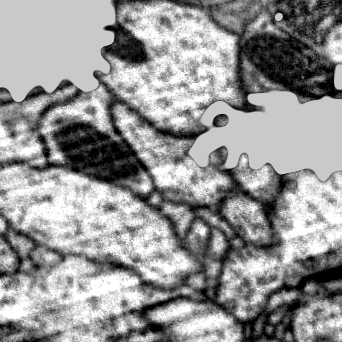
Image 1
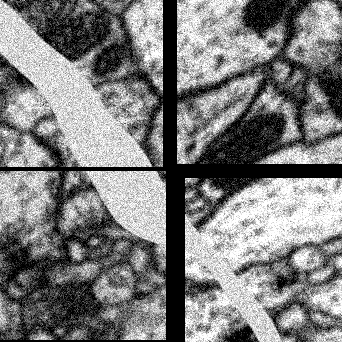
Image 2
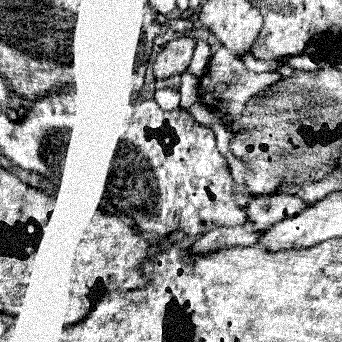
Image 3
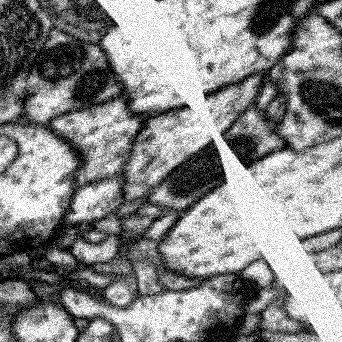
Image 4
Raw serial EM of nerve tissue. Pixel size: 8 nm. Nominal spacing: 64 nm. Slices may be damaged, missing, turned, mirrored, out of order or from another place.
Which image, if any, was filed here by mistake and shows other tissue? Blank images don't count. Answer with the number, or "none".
3

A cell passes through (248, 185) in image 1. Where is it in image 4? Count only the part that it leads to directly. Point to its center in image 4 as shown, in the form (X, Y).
(104, 135)

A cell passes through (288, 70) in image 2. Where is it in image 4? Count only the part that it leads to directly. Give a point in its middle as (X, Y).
(268, 92)

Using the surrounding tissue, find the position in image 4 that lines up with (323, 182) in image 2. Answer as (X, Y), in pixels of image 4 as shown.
(307, 178)

